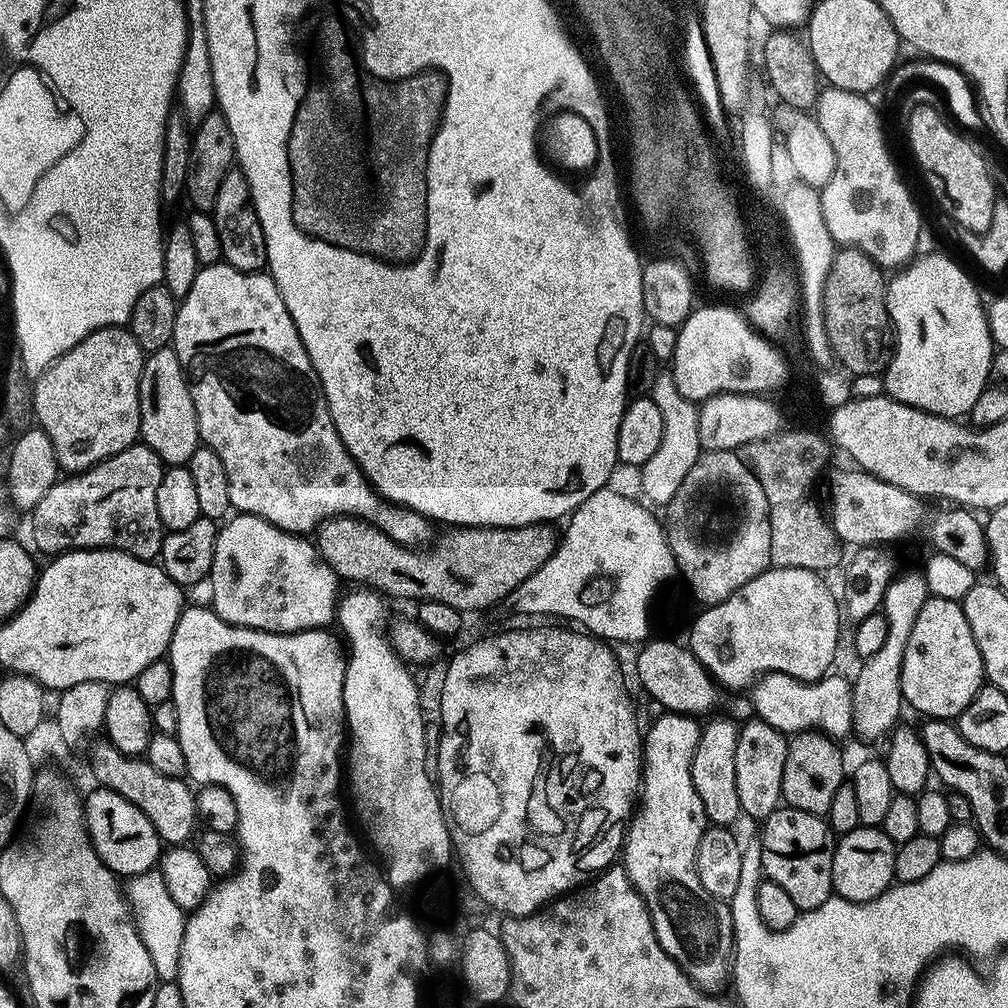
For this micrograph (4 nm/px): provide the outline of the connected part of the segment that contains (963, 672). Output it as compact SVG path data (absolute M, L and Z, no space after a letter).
M929 595L918 614L918 622L914 622L914 630L910 634L910 642L906 646L902 662L902 690L907 707L917 708L924 716L937 716L940 719L937 721L940 722L951 721L967 710L985 680L984 663L974 642L970 622L966 622L963 603Z

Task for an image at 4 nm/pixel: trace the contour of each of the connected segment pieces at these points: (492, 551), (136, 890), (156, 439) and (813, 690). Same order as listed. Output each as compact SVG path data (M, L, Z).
M336 516L316 529L314 543L320 557L341 581L353 580L353 585L367 586L388 598L409 596L415 602L446 602L446 606L468 614L484 612L499 600L507 601L520 583L546 563L558 547L558 532L552 528L548 522L521 528L456 526L445 531L448 533L434 546L417 550L390 539L369 520Z
M153 870L131 877L126 884L126 900L130 905L136 928L140 931L142 942L146 942L146 950L150 950L150 962L154 962L157 977L161 981L175 981L180 975L180 951L186 914L170 896L170 890L166 888L162 874Z
M167 346L147 353L140 375L139 439L168 466L187 465L190 454L201 447L194 400L190 398L188 381L180 367L176 351Z
M765 672L751 685L751 711L785 734L815 730L833 738L849 735L852 732L852 684L832 675L825 674L809 682L795 680L790 674Z

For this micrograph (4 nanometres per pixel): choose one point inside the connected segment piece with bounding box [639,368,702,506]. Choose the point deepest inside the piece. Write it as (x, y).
(661, 476)

